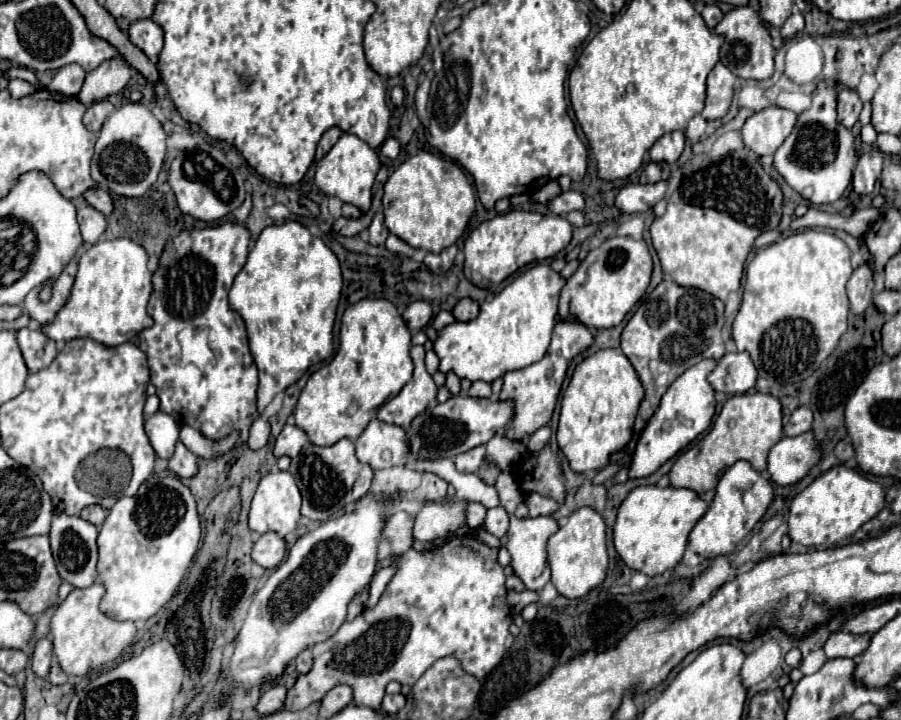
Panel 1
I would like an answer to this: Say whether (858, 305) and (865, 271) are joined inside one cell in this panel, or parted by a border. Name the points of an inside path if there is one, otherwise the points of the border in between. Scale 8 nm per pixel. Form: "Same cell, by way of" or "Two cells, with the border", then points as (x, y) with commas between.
Same cell, by way of (857, 288)

